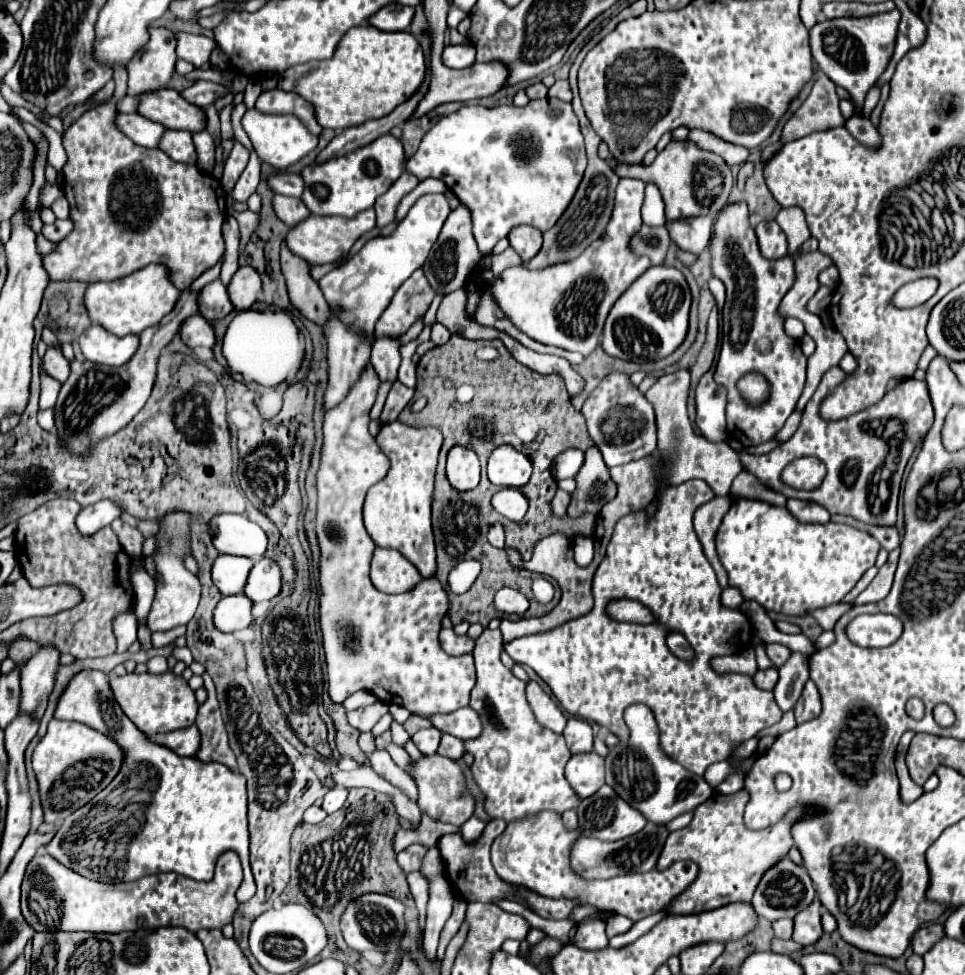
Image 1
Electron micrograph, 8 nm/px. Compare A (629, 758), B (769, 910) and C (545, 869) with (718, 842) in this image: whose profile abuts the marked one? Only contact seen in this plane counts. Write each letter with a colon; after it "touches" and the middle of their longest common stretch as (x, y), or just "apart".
A: touches (703, 801)
B: touches (763, 873)
C: touches (688, 884)

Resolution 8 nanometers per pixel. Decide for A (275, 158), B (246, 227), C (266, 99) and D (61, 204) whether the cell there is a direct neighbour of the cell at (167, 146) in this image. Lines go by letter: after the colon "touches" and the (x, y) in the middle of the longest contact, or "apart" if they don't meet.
A: apart
B: apart
C: apart
D: apart

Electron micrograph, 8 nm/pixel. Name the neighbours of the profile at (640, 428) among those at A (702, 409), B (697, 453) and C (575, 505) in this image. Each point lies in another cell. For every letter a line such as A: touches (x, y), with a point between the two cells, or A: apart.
A: apart
B: touches (655, 420)
C: touches (602, 456)

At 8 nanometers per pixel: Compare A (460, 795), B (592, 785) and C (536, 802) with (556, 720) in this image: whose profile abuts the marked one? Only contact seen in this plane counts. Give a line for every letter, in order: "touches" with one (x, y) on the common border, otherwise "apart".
A: apart
B: apart
C: touches (534, 716)

